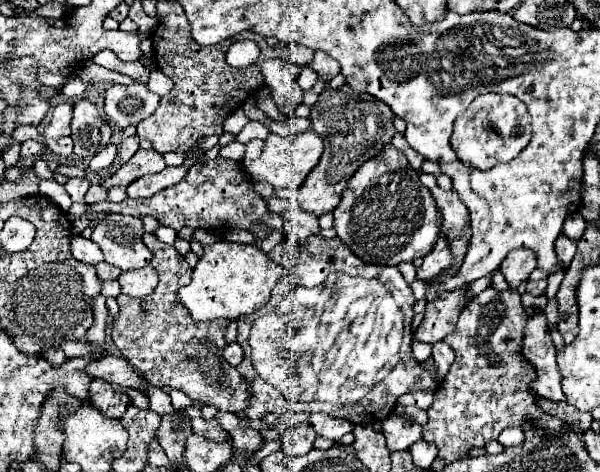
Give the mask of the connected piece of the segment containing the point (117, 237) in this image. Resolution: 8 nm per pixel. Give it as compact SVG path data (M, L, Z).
M112 214L96 222L92 242L100 246L104 262L120 270L136 270L148 266L152 260L152 252L142 242L142 234L144 226L138 218Z

